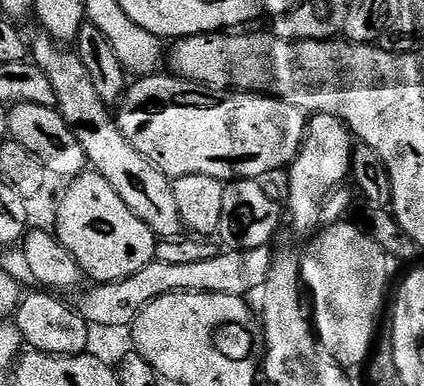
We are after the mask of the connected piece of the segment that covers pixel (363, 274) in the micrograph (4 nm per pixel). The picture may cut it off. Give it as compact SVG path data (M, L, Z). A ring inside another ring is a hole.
M347 223L328 224L322 229L323 233L320 231L310 241L312 244L308 246L307 252L305 248L301 256L301 271L306 291L313 301L313 331L320 348L336 364L342 364L344 369L352 370L351 368L357 367L359 363L362 365L373 352L373 341L377 336L375 319L379 316L379 307L382 306L383 295L387 292L389 258L383 253L381 246L377 246L377 242L373 242L362 227L354 228L353 225Z

